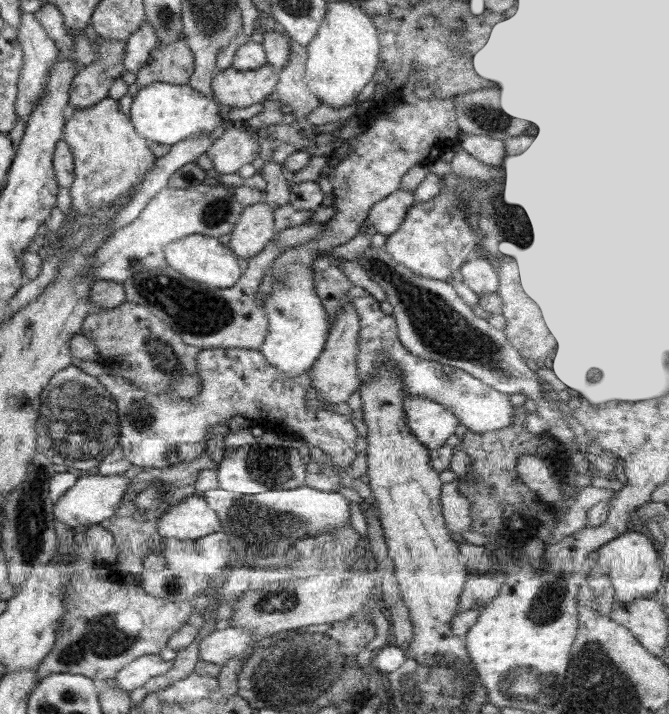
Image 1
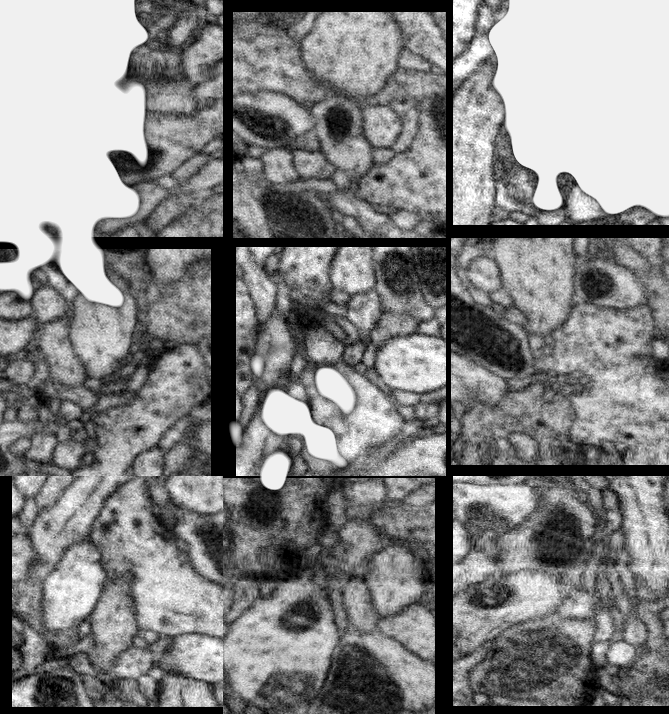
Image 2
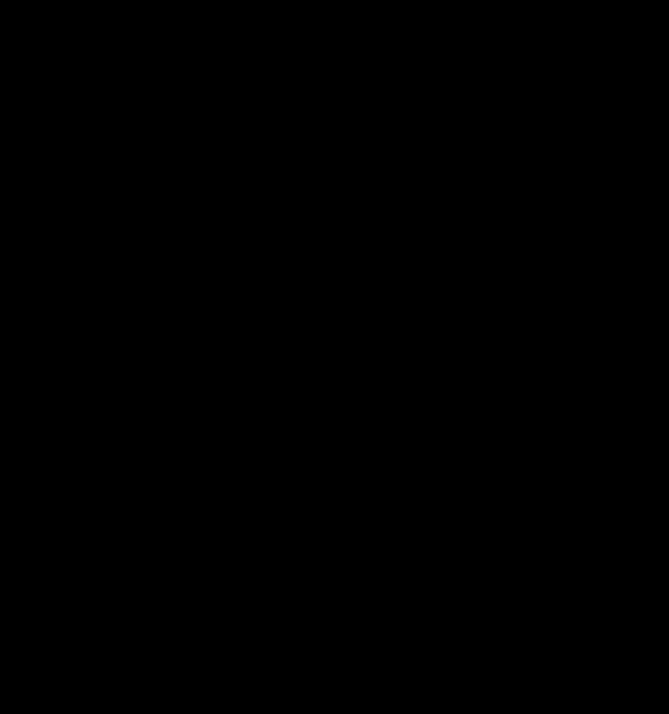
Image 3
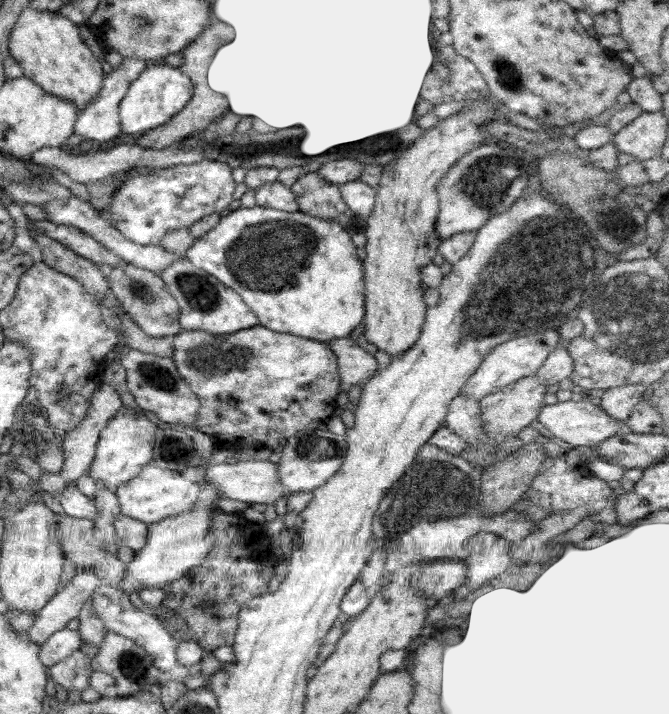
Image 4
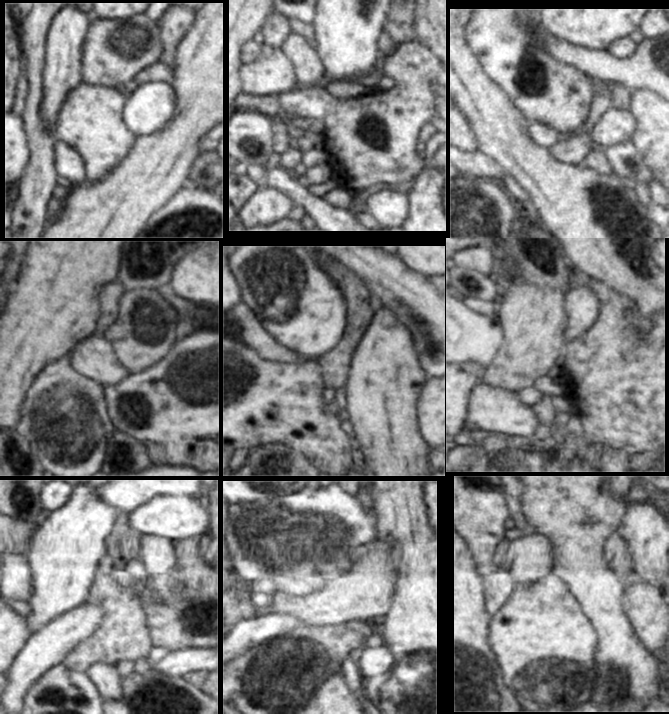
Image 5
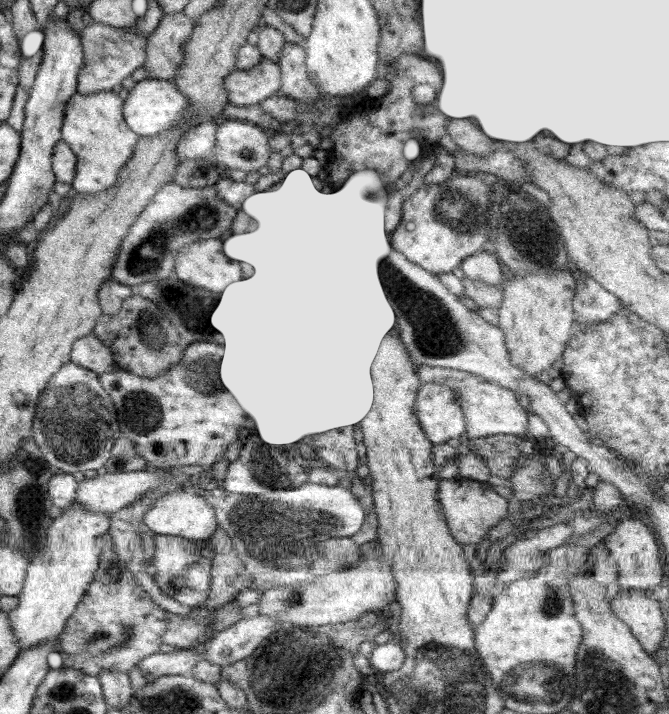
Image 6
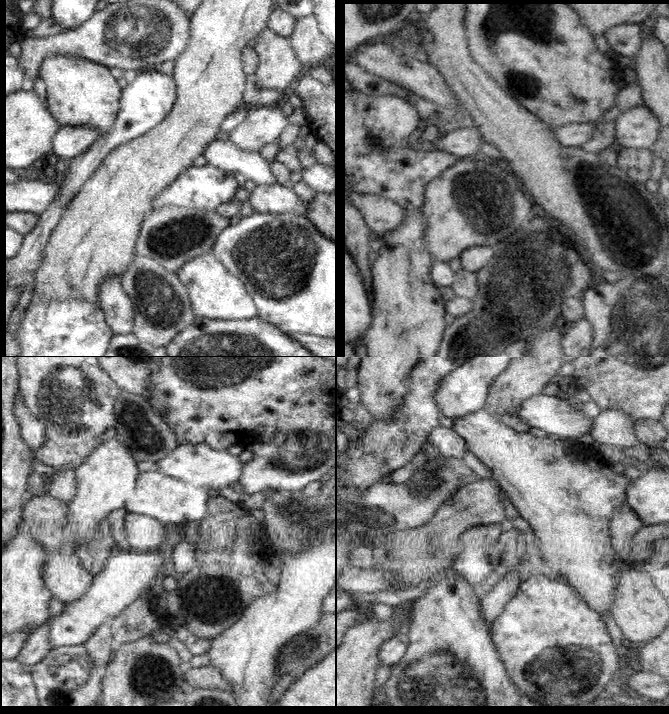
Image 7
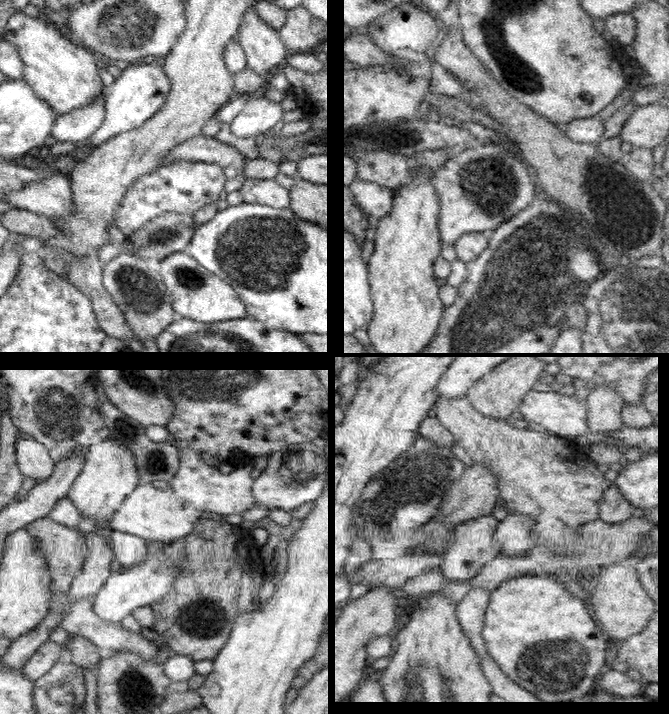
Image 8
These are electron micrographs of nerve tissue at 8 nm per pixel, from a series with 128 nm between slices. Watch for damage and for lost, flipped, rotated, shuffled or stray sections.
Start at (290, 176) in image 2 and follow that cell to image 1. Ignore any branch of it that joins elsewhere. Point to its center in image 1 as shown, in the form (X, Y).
(490, 151)

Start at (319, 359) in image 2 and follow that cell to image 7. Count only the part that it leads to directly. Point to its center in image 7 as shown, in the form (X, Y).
(134, 34)

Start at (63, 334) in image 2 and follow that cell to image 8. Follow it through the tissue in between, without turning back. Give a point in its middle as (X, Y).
(302, 32)

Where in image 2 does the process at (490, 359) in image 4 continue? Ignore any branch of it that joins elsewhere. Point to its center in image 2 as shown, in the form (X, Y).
(204, 658)

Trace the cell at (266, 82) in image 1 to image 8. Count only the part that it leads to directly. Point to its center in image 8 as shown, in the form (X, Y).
(264, 51)

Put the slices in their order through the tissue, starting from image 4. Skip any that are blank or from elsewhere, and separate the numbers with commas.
4, 8, 7, 5, 6, 1, 2

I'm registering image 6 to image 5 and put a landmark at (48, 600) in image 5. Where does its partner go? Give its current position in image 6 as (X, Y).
(53, 596)

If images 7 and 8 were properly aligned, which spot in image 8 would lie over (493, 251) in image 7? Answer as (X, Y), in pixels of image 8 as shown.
(492, 243)

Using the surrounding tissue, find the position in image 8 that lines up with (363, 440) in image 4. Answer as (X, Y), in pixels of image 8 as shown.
(351, 427)

